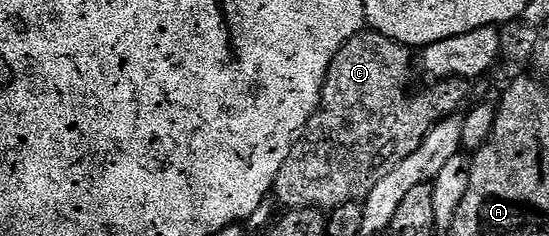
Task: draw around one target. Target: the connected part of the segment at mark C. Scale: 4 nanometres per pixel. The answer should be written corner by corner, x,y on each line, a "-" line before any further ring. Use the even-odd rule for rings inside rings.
363,29
358,35
348,39
343,45
343,49
339,49
339,53
335,53
331,65
327,69
327,77
321,90
321,106
317,108
317,112
310,117
301,134
293,142
291,153
287,153
287,161
283,161
283,167
279,169
279,173
273,182
272,194
275,199
277,195
278,201
283,205
282,208
311,207
314,209
332,209
343,205
345,202
364,201
371,193
371,189
375,189
375,185
379,185
379,181
383,181
383,177
387,177
387,173
391,173
391,169
395,169
395,165
399,165
399,161
409,157
419,147
423,137
438,121
448,118
458,110
457,106
469,95
470,84
463,79
447,79
434,82
429,85
433,87
427,88
426,91
416,91
413,88
413,63
415,67
414,52
406,47
404,43
395,41
391,37
372,29

